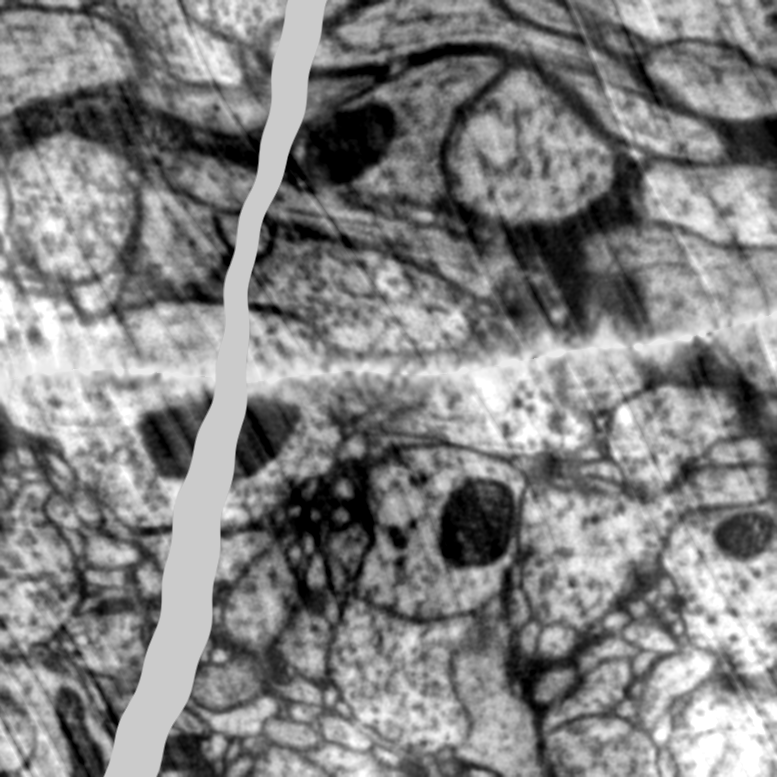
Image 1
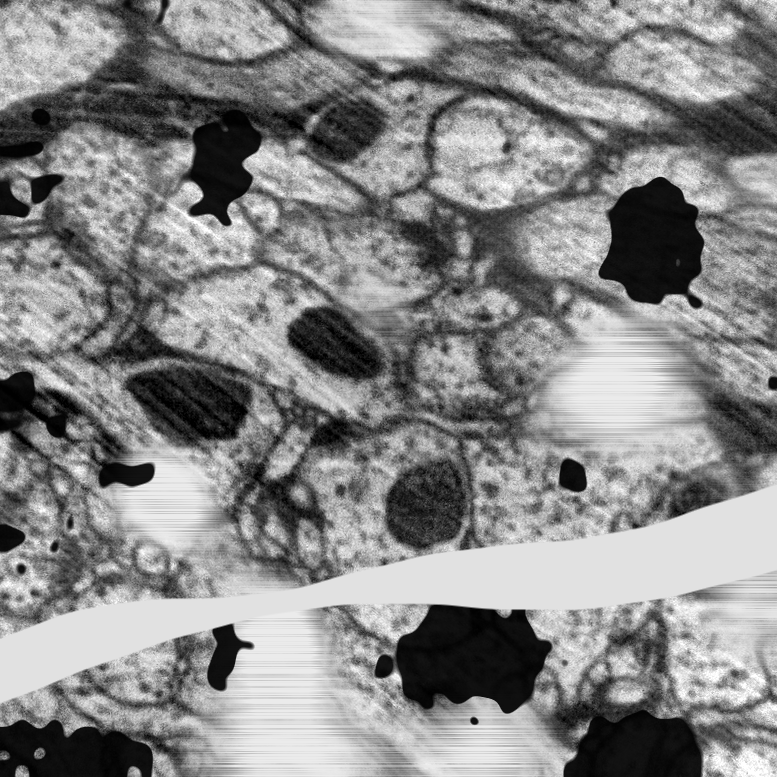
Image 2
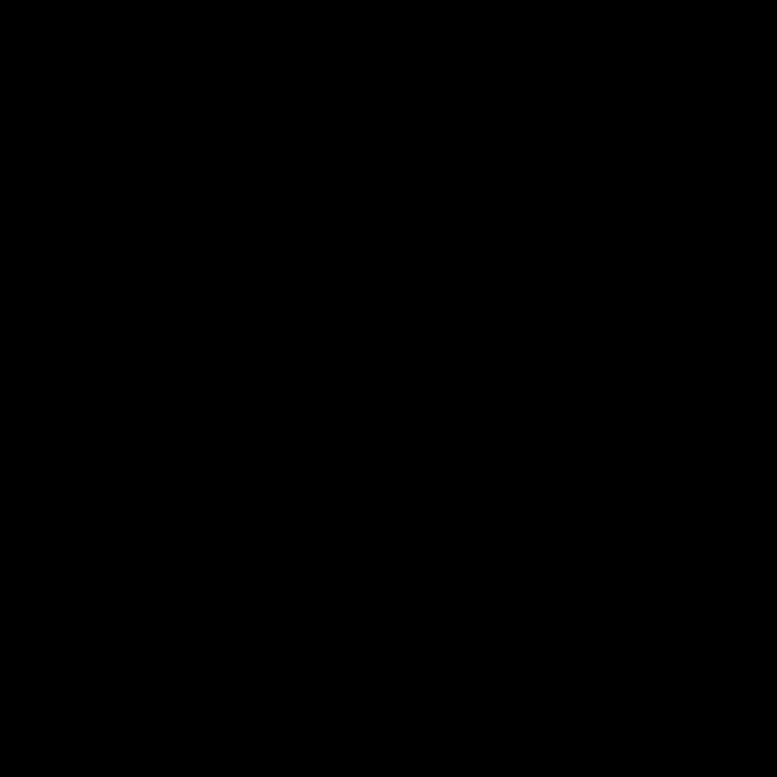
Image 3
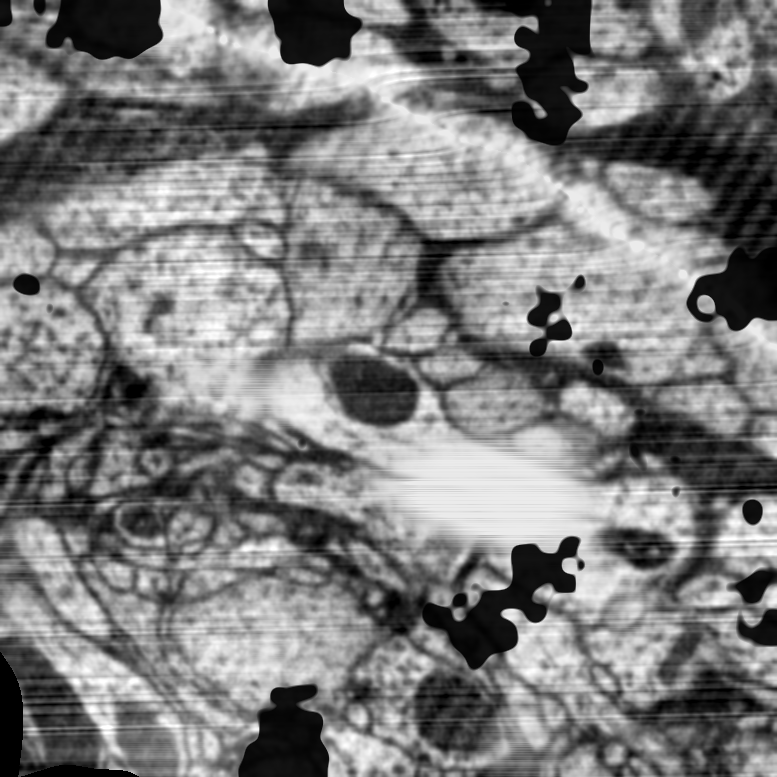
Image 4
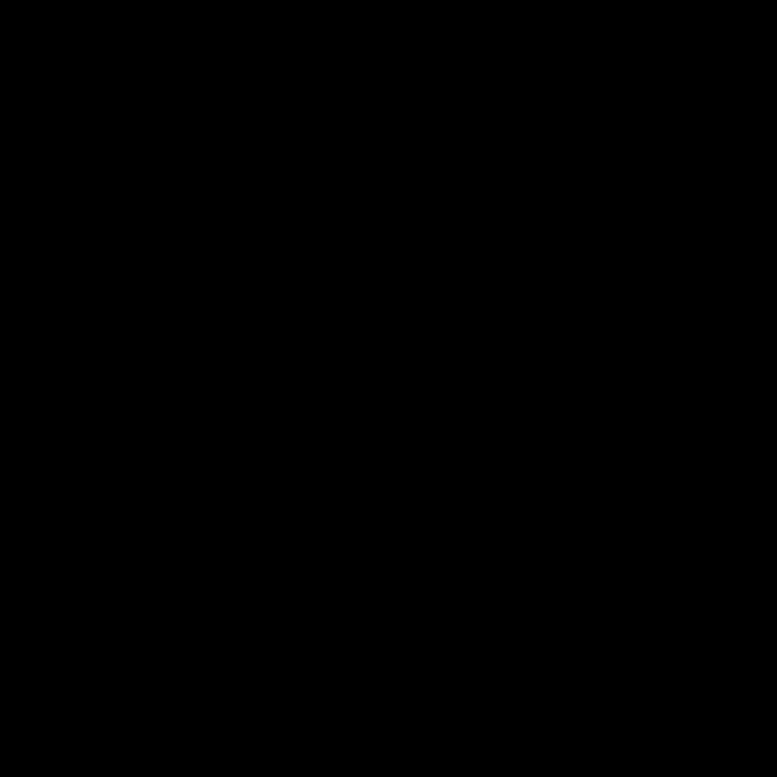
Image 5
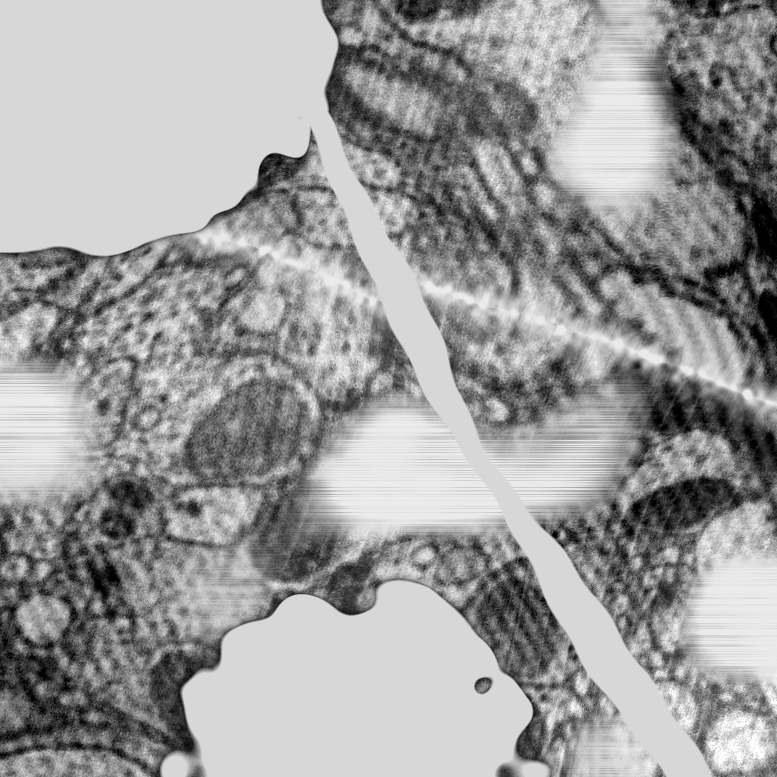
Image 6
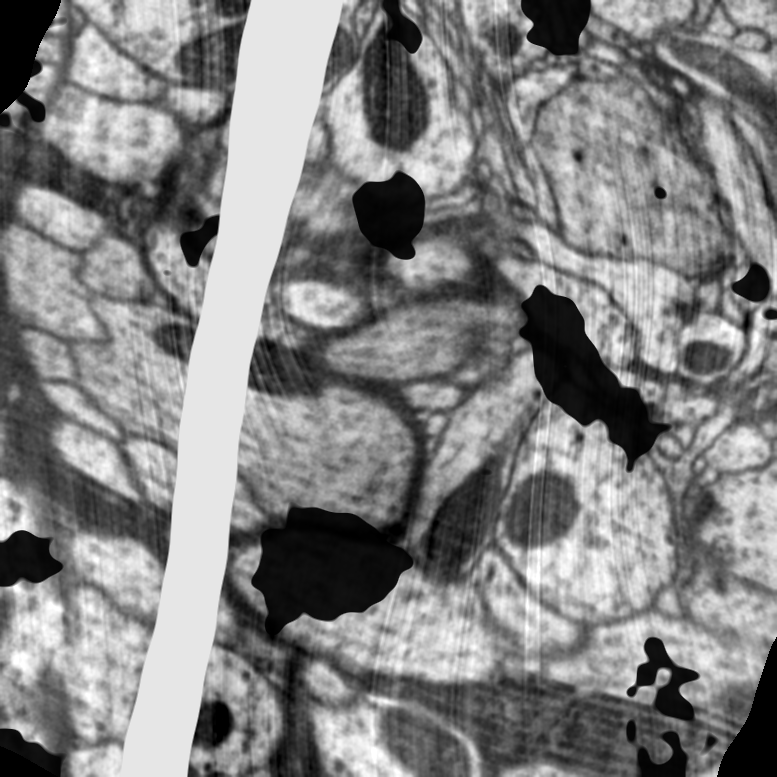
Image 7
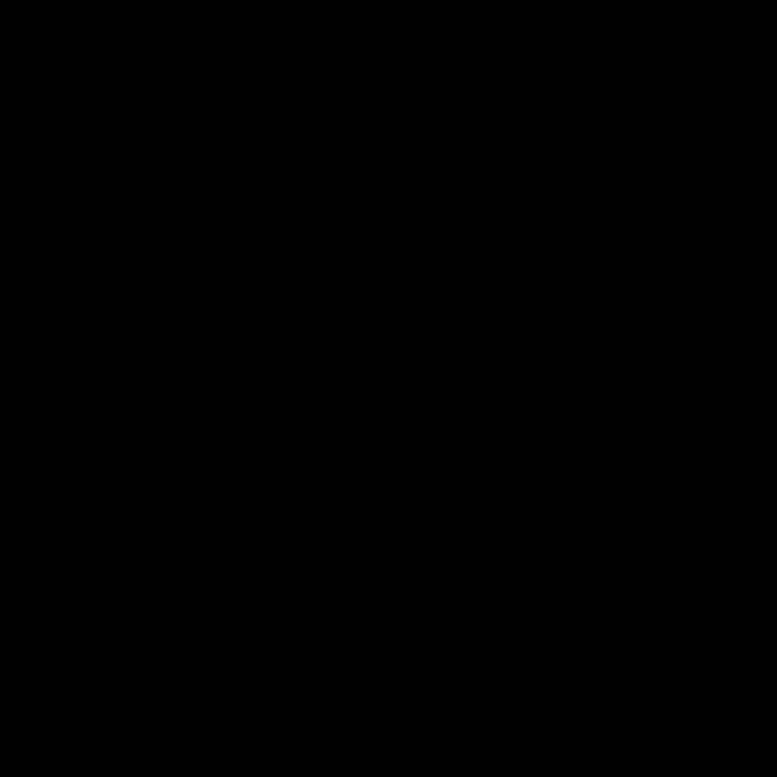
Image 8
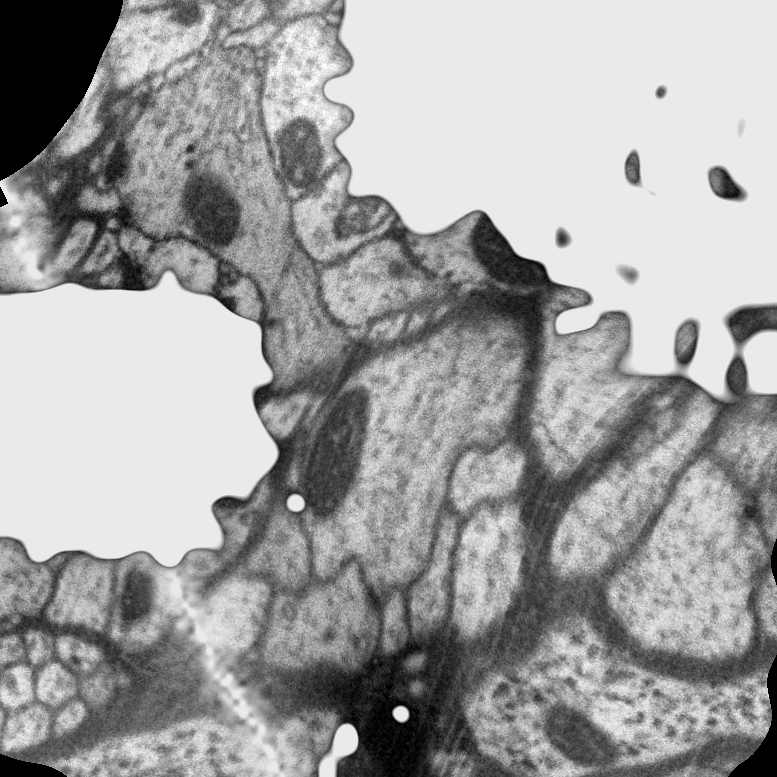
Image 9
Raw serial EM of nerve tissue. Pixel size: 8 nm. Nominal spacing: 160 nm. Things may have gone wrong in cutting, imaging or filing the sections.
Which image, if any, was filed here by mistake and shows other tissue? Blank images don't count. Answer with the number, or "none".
6

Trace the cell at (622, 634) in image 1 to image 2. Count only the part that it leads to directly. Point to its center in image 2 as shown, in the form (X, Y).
(622, 661)

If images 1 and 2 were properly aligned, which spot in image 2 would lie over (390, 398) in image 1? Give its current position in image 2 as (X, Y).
(343, 371)

